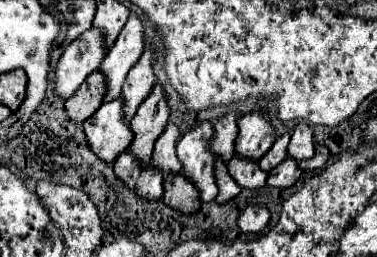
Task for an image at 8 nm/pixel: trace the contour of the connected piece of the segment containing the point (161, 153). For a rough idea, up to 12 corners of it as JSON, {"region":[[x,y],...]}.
{"region":[[169,124],[155,142],[153,168],[181,172],[175,156],[179,130]]}

